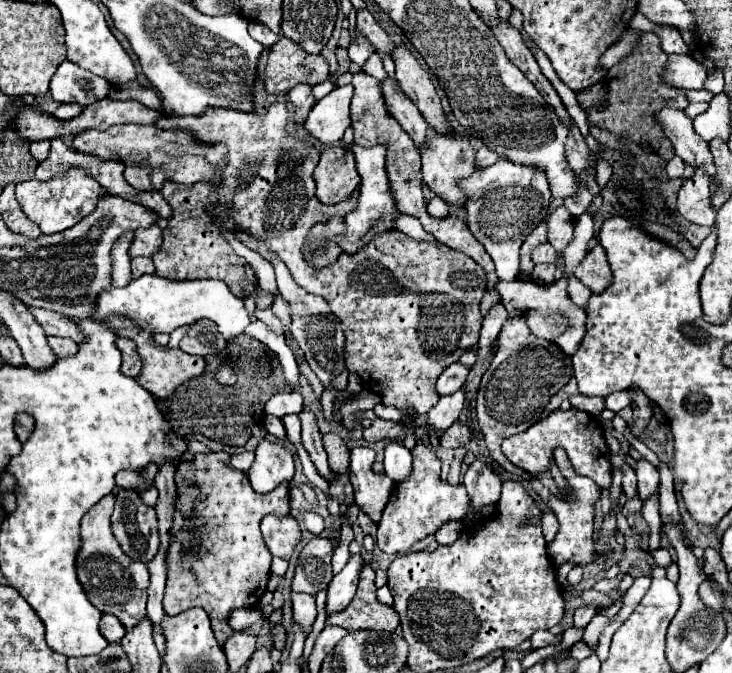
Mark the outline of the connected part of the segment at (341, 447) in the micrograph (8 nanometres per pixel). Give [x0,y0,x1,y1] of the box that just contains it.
[324,433,350,475]

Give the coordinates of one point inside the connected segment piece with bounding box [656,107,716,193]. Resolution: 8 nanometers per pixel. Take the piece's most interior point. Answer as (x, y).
(689, 147)

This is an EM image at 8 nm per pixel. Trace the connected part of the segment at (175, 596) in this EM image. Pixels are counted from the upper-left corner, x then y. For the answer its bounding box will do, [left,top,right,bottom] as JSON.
[164,453,290,645]

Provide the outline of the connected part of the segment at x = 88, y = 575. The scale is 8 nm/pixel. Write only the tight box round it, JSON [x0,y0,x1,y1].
[76,495,150,631]

